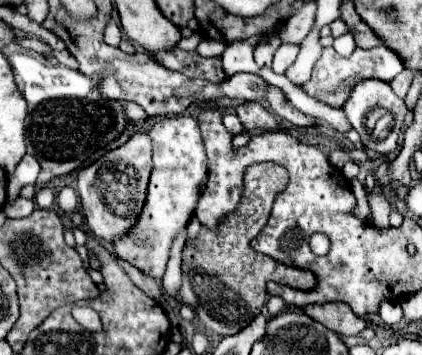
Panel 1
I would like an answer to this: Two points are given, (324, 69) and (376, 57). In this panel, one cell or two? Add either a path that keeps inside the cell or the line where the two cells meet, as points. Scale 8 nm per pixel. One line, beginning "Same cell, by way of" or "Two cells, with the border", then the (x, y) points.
Same cell, by way of (329, 68), (357, 58)

